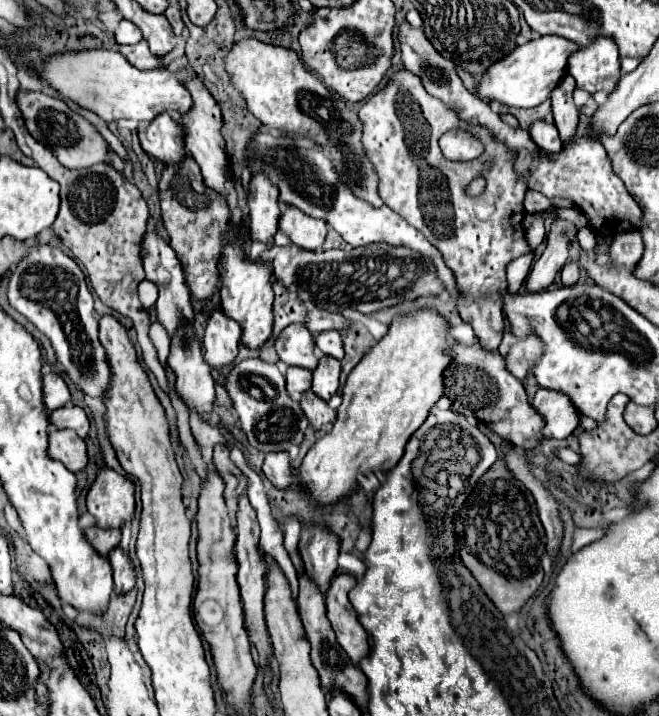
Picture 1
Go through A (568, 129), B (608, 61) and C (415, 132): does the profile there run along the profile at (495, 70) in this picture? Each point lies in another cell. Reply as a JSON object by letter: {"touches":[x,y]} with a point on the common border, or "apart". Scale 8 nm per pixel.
{"A":{"touches":[556,85]},"B":{"touches":[568,57]},"C":"apart"}

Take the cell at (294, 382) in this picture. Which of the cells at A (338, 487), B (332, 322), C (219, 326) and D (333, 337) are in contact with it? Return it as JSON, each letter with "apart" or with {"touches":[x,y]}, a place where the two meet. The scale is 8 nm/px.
{"A":"apart","B":"apart","C":"apart","D":"apart"}

